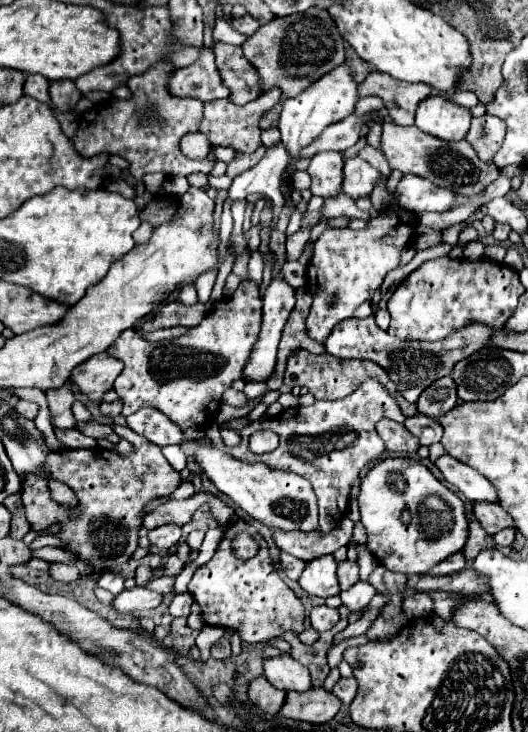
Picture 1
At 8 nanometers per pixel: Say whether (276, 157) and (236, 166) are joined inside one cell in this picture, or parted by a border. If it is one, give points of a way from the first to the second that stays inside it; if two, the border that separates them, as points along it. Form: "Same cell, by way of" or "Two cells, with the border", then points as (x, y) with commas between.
Two cells, with the border (233, 178), (237, 177), (238, 175), (241, 175), (243, 172), (246, 172), (251, 168), (254, 168), (262, 160), (262, 157), (266, 154), (266, 149)

